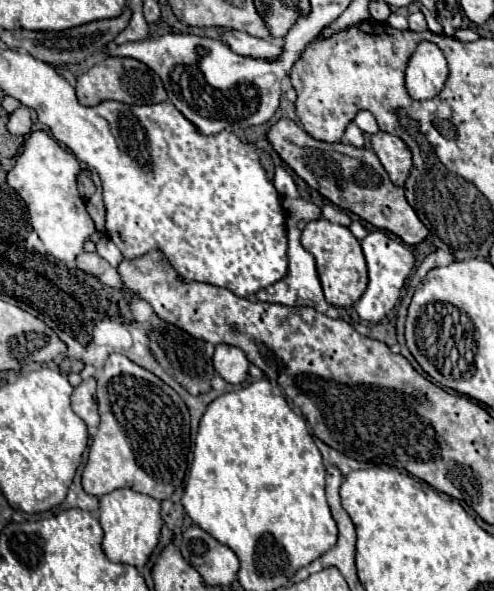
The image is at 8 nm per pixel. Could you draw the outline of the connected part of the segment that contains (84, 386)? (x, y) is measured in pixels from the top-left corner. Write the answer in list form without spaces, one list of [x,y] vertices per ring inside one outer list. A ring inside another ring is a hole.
[[[89,378],[89,380],[83,380],[73,396],[71,396],[71,408],[73,412],[85,420],[87,424],[87,430],[89,430],[89,436],[95,436],[97,434],[97,428],[99,428],[99,412],[97,412],[97,402],[95,402],[95,378]]]

